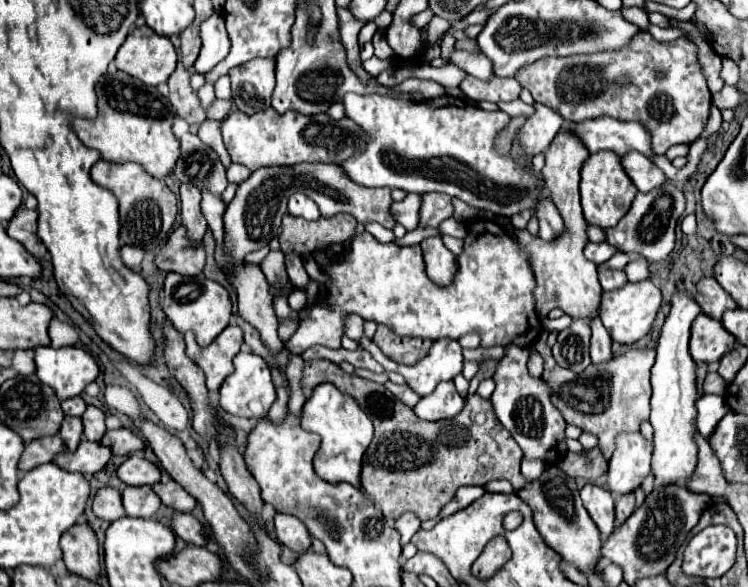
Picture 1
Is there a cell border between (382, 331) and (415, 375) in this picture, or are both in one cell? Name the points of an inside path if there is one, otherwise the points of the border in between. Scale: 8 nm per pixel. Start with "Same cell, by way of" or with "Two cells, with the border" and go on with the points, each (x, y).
Two cells, with the border (373, 340), (385, 356), (407, 366), (414, 366), (414, 364), (423, 361), (429, 354), (433, 341)

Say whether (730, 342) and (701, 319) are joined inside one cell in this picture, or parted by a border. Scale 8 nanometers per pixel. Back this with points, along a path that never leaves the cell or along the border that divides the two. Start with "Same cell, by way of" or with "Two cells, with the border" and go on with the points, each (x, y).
Same cell, by way of (716, 332)

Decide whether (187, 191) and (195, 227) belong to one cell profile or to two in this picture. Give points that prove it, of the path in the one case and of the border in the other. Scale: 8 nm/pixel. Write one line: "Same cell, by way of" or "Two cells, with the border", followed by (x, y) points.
Same cell, by way of (193, 209)

